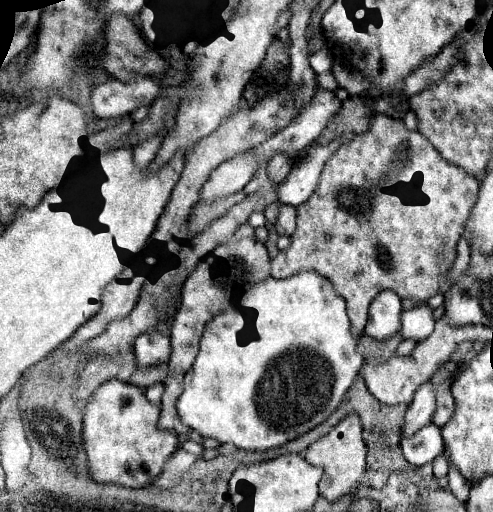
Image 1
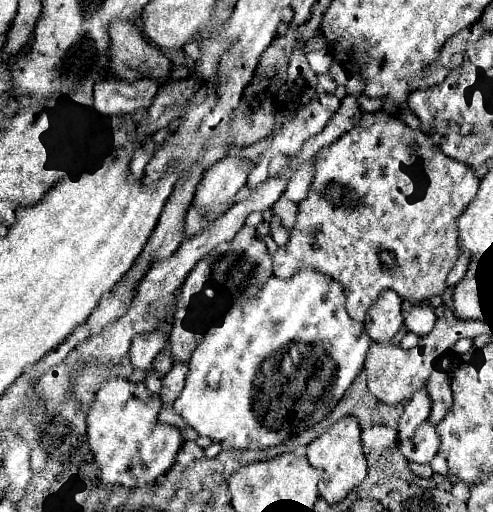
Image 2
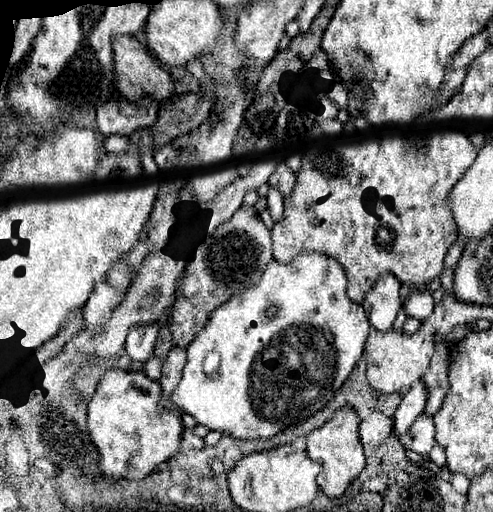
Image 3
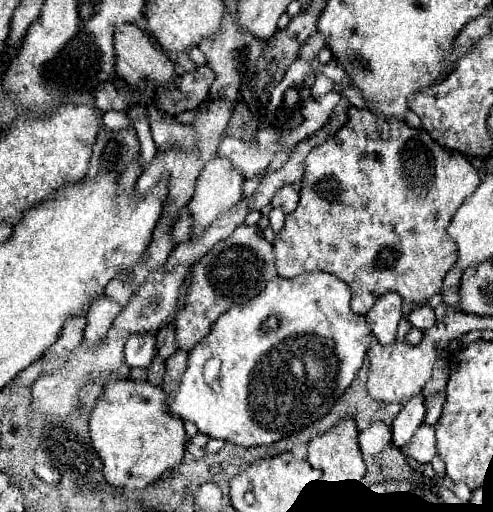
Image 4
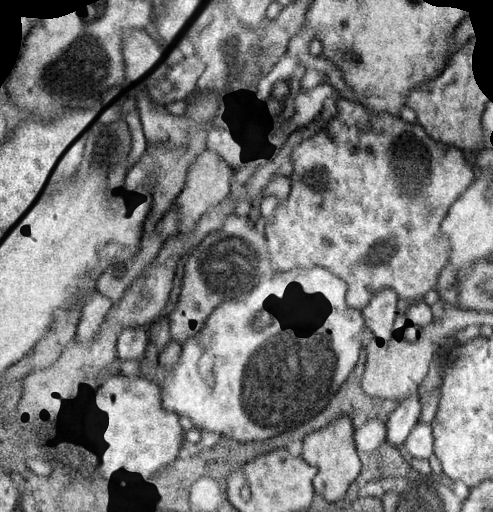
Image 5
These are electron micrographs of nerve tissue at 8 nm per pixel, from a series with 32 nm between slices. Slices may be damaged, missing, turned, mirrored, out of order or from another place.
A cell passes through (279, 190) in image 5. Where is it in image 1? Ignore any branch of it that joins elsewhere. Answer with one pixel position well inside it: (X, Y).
(285, 225)

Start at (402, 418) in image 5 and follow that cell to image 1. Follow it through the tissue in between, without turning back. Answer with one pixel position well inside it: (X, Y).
(421, 415)

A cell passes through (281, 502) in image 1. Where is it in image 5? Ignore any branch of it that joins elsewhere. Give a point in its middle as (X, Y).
(275, 485)

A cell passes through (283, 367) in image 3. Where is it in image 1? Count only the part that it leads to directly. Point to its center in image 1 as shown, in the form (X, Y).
(273, 365)

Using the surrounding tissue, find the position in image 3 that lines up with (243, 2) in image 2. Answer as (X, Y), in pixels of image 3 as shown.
(245, 17)

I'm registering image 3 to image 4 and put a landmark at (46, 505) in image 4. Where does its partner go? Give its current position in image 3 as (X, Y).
(45, 498)

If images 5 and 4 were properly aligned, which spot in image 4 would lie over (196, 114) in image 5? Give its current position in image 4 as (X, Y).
(207, 122)

